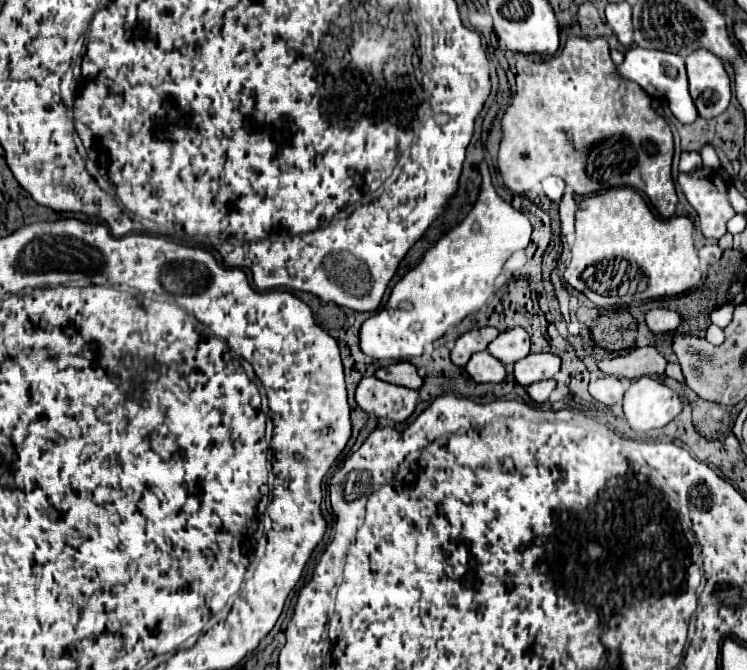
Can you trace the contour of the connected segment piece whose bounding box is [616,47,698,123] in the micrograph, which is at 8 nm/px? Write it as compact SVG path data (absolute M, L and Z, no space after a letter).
M630 47L624 55L624 61L616 67L616 73L624 81L632 81L640 85L650 97L666 99L670 103L670 111L674 117L682 123L694 123L698 119L696 107L692 103L692 97L688 93L688 77L686 77L686 65L680 55L666 53L666 51L648 51L642 47Z

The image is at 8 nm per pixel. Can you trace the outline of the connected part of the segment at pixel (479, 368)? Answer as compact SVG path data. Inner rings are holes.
M488 351L474 353L466 365L466 371L476 383L500 383L506 377L504 365Z

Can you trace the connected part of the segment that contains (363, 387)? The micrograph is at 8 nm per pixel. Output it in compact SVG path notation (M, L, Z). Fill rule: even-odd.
M364 377L356 387L356 403L376 417L404 421L416 409L418 391L390 385L376 377Z

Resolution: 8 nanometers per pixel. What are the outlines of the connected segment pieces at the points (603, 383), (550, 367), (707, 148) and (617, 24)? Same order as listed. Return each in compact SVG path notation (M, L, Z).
M600 377L590 383L590 395L602 405L620 403L624 397L624 383L618 377Z
M530 353L514 365L514 377L528 387L542 379L552 379L560 371L560 357L554 353Z
M704 145L698 153L700 153L702 161L704 161L704 167L708 167L708 169L718 169L720 167L718 155L716 155L716 151L714 151L712 145Z
M626 1L606 5L606 21L616 33L618 41L628 47L632 43L632 7Z

